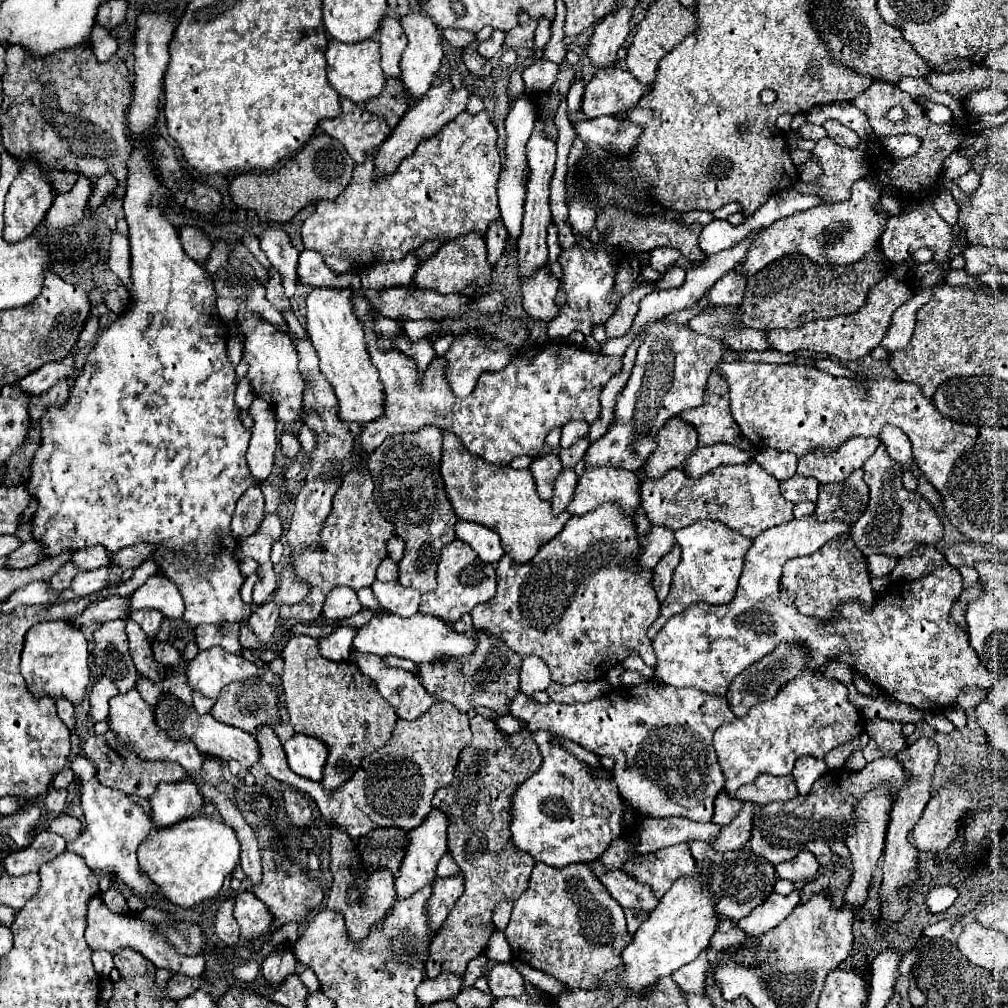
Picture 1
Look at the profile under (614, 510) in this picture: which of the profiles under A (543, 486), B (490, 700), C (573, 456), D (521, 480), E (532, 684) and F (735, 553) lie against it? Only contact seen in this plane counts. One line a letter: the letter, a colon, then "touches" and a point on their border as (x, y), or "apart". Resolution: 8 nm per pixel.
A: apart
B: touches (501, 639)
C: apart
D: touches (539, 548)
E: touches (544, 662)
F: touches (652, 623)

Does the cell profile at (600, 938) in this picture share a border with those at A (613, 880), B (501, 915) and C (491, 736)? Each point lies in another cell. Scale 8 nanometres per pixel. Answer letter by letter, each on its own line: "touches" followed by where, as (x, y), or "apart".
A: touches (605, 888)
B: touches (510, 916)
C: touches (527, 884)

